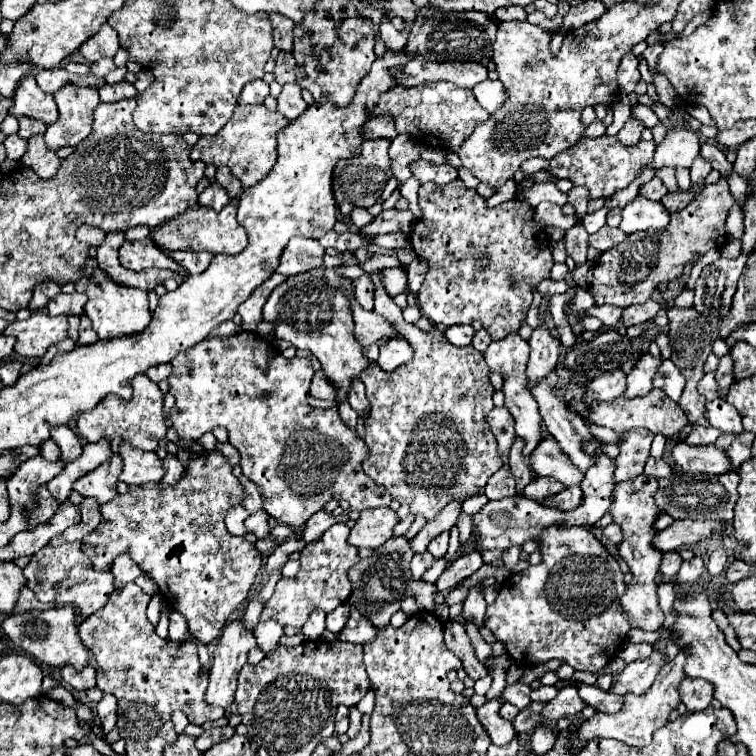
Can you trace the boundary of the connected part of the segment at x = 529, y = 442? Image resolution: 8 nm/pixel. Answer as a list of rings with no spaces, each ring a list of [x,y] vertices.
[[[510,333],[508,337],[500,339],[500,341],[492,341],[488,345],[488,349],[484,351],[484,359],[490,367],[490,371],[502,375],[504,379],[504,397],[506,397],[506,409],[512,413],[512,417],[516,419],[516,435],[520,435],[526,441],[524,447],[524,457],[528,461],[528,455],[532,453],[532,449],[540,443],[542,433],[540,433],[540,415],[538,415],[538,405],[532,397],[532,393],[526,389],[526,361],[528,361],[528,341],[524,341],[518,333]]]

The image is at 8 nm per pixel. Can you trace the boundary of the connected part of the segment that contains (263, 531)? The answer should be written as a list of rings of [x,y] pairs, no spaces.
[[[258,511],[258,513],[252,513],[246,521],[244,521],[244,527],[248,533],[256,535],[258,539],[264,539],[270,535],[270,525],[268,525],[268,513],[266,511]]]

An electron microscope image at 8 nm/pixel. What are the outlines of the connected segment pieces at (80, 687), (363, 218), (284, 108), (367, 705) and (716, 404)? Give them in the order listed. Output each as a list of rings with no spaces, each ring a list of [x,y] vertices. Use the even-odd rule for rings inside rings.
[[[86,665],[80,673],[76,673],[72,667],[62,667],[62,679],[74,689],[74,691],[88,691],[88,689],[96,689],[94,685],[94,677],[96,677],[96,669],[92,665]]]
[[[354,207],[352,215],[350,215],[350,221],[352,221],[358,229],[362,229],[362,227],[370,225],[370,223],[372,223],[372,219],[374,219],[374,217],[368,213],[368,209],[366,209],[366,207]]]
[[[288,83],[282,87],[282,93],[278,97],[278,111],[288,119],[294,121],[298,119],[304,111],[308,109],[308,103],[300,95],[300,85]]]
[[[370,689],[356,705],[362,714],[371,714],[375,706],[375,693]]]
[[[714,399],[706,403],[706,417],[710,421],[712,427],[720,429],[722,433],[742,433],[742,419],[738,417],[738,411],[734,407],[730,407],[724,399]]]

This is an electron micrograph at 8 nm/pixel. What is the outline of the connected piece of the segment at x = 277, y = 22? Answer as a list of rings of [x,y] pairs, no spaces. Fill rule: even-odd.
[[[274,15],[270,17],[272,27],[274,27],[274,45],[280,51],[292,51],[292,29],[294,29],[294,21],[282,17],[282,15]]]

